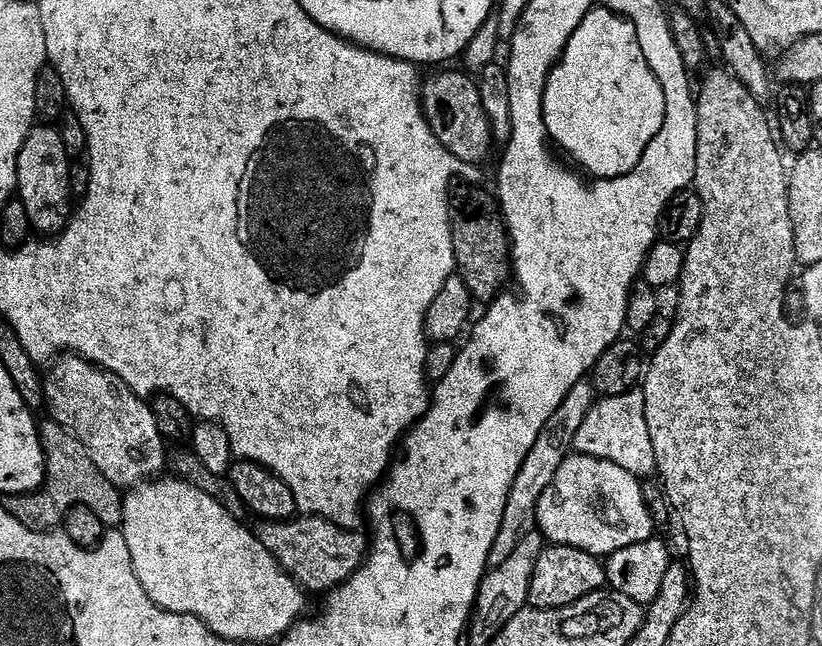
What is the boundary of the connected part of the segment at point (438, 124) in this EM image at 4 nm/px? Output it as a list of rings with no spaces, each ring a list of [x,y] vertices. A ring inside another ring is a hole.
[[[440,70],[437,76],[432,76],[423,81],[422,84],[422,107],[424,109],[424,117],[428,119],[428,125],[432,127],[432,133],[438,138],[438,142],[442,142],[442,146],[446,146],[446,150],[450,150],[450,154],[454,154],[454,158],[458,158],[461,165],[480,164],[484,160],[484,132],[486,136],[486,121],[484,119],[484,107],[482,106],[482,96],[480,94],[479,83],[475,79],[472,80],[464,72],[444,72],[448,70]]]

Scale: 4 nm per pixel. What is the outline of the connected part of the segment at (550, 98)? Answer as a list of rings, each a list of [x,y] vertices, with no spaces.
[[[591,8],[560,53],[560,61],[548,75],[544,125],[551,143],[559,151],[561,148],[566,155],[573,156],[589,177],[616,180],[630,174],[634,166],[642,162],[646,146],[650,146],[650,142],[654,142],[654,134],[662,130],[665,114],[666,94],[662,94],[662,86],[654,70],[650,70],[650,62],[646,62],[646,54],[642,54],[634,25],[608,8]]]

